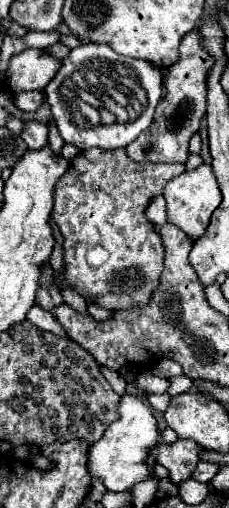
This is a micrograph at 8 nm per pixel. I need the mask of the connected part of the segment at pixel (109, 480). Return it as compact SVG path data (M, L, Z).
M126 394L120 400L118 412L120 412L120 418L112 422L112 426L108 426L106 434L96 442L96 446L90 446L88 450L88 474L100 480L106 486L106 490L112 490L112 492L124 492L134 484L146 480L148 450L160 440L156 418L152 414L152 408L144 404L144 400L138 400L136 396Z

